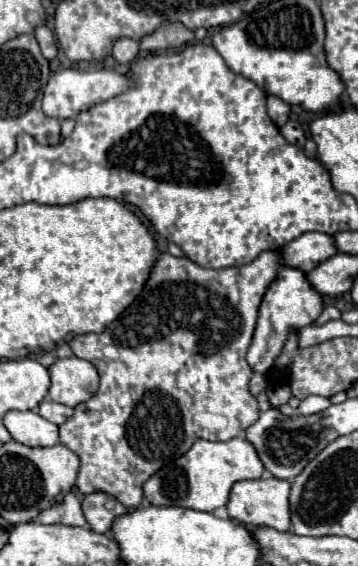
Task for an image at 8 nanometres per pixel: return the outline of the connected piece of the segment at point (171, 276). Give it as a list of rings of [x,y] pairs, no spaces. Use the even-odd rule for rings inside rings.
[[[268,249],[250,265],[228,269],[204,269],[186,257],[160,253],[150,277],[136,301],[104,331],[74,337],[70,347],[76,357],[90,361],[100,373],[100,389],[86,403],[76,405],[74,415],[60,425],[60,441],[80,457],[76,485],[80,493],[94,491],[116,497],[128,509],[142,501],[142,483],[168,461],[184,455],[196,439],[228,441],[246,431],[260,415],[258,401],[250,393],[252,369],[246,361],[252,343],[260,301],[282,265],[280,249]],[[104,345],[116,345],[118,359],[102,353]]]

